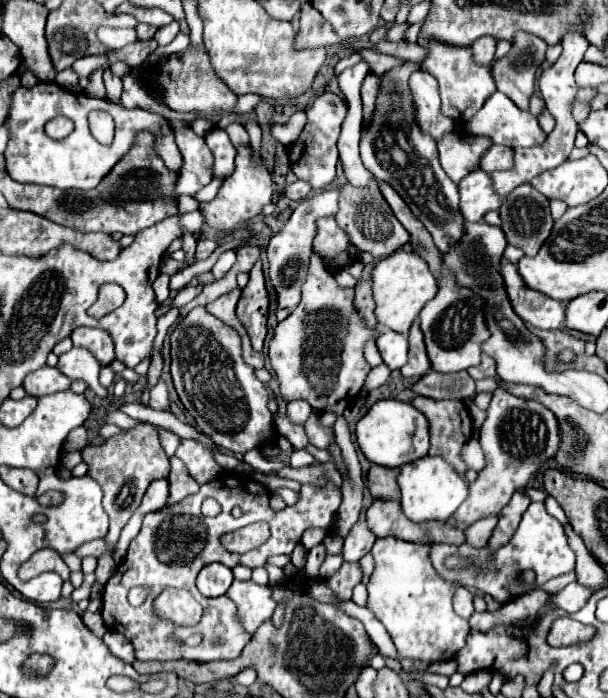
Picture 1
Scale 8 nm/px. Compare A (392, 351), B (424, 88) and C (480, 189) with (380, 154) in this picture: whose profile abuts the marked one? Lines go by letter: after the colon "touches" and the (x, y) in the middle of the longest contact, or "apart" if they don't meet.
A: apart
B: touches (415, 108)
C: touches (459, 204)

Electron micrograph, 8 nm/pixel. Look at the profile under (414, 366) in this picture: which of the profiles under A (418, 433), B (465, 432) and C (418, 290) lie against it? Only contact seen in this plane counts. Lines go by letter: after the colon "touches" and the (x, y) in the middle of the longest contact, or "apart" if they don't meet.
A: apart
B: apart
C: touches (411, 326)

